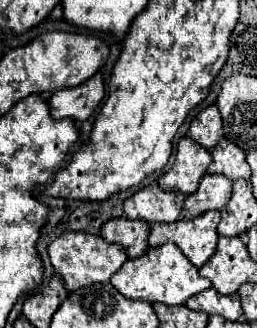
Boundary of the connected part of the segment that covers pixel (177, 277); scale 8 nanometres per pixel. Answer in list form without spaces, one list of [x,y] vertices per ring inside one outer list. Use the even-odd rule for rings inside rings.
[[[165,242],[163,246],[149,248],[139,258],[127,260],[113,276],[111,284],[131,300],[145,300],[145,302],[163,302],[163,304],[185,304],[187,298],[191,298],[197,292],[203,292],[205,288],[211,288],[211,282],[203,276],[199,276],[197,268],[185,258],[185,254],[173,244]]]

